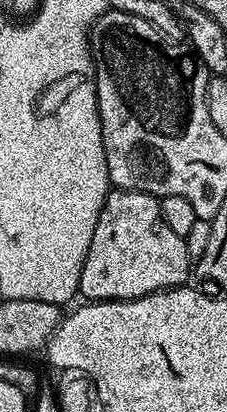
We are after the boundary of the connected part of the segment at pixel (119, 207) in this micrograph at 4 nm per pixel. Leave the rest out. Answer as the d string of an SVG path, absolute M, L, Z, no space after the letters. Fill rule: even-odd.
M111 190L106 194L106 201L100 210L100 218L96 222L96 230L92 234L92 246L88 246L88 254L84 258L84 270L80 270L80 282L78 283L78 296L86 302L97 302L100 300L135 300L141 296L147 296L153 292L165 292L168 288L177 288L185 285L190 276L190 264L192 258L186 249L186 241L183 237L176 235L164 222L162 217L162 206L157 196L150 196L147 192L123 192Z

